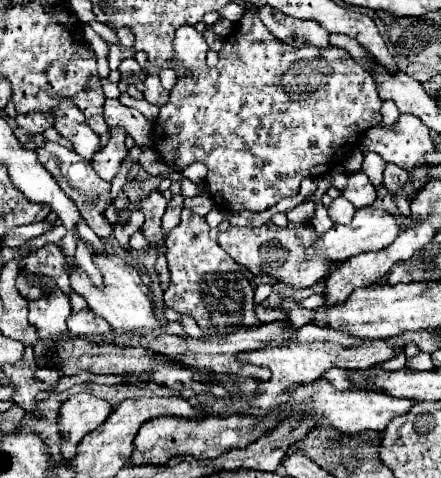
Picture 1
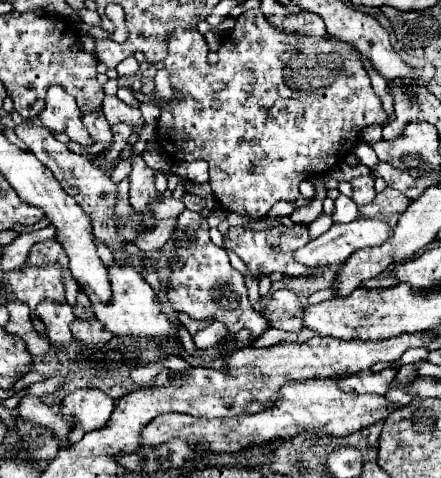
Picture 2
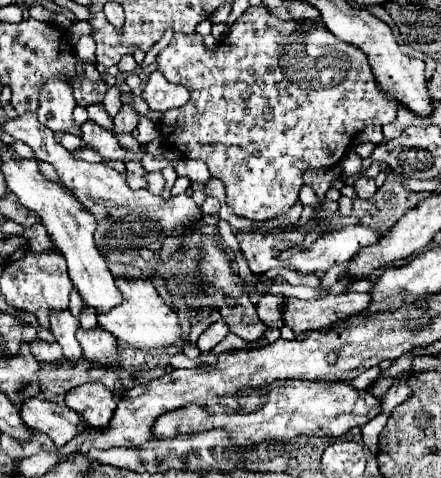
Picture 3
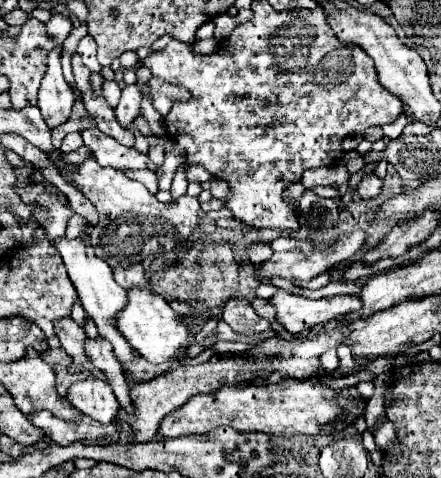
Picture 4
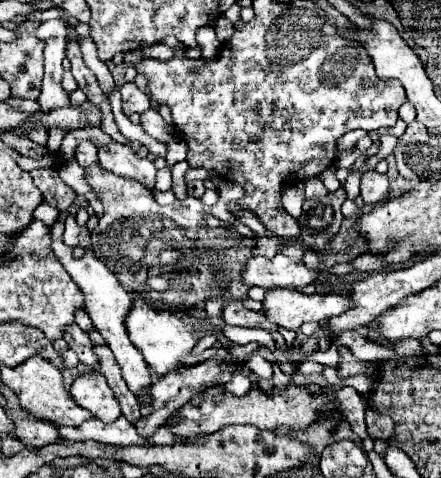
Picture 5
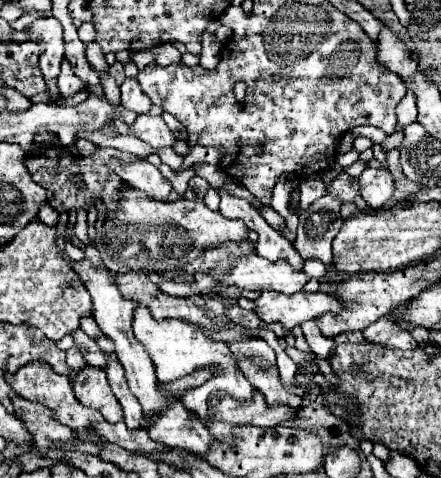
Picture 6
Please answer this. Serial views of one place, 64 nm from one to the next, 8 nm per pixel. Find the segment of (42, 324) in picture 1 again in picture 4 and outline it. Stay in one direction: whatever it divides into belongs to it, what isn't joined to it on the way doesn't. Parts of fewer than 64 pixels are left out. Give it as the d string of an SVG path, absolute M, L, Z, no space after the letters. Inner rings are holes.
M70 316L64 320L56 320L56 336L60 338L62 348L66 350L68 356L72 356L74 364L86 364L90 362L88 356L84 354L84 340L86 334L80 324L76 324Z

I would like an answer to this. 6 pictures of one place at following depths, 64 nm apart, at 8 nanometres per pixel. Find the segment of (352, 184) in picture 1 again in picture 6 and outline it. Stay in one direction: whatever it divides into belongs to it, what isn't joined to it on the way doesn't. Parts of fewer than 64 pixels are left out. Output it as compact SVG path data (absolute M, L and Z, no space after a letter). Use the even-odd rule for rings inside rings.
M366 166L366 170L360 174L360 196L370 208L384 206L392 192L394 192L394 180L388 170L376 170Z

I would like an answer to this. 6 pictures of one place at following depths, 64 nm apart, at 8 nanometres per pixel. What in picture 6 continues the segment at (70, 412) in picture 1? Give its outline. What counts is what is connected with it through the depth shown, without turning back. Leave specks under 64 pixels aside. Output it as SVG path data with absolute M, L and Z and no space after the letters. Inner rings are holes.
M92 366L82 368L74 378L72 388L80 404L100 410L106 422L122 420L122 408L116 396L112 396L112 390L108 388L106 372L102 368L92 368Z

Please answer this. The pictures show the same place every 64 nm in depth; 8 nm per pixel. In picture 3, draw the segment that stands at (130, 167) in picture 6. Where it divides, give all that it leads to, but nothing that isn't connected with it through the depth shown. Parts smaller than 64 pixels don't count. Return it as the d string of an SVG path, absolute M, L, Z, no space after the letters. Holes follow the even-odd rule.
M92 120L84 122L82 132L84 132L82 134L82 140L90 148L94 148L96 152L100 152L104 158L108 158L108 160L140 160L144 156L142 152L140 154L132 154L130 150L122 148L110 130L98 126Z

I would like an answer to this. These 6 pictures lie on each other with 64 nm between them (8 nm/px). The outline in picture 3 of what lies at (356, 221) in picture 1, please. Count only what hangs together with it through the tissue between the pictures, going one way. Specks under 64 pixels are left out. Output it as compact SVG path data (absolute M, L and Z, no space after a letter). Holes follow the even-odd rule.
M350 224L350 226L344 226L340 230L330 230L330 232L324 232L316 242L312 242L308 248L304 246L298 246L296 248L284 251L280 253L278 259L284 262L286 265L296 266L298 272L302 274L310 274L310 272L326 272L328 268L332 266L338 266L338 264L344 264L348 260L352 260L352 256L364 248L364 246L370 246L370 244L376 244L380 240L380 232L372 226L362 226L362 224Z

